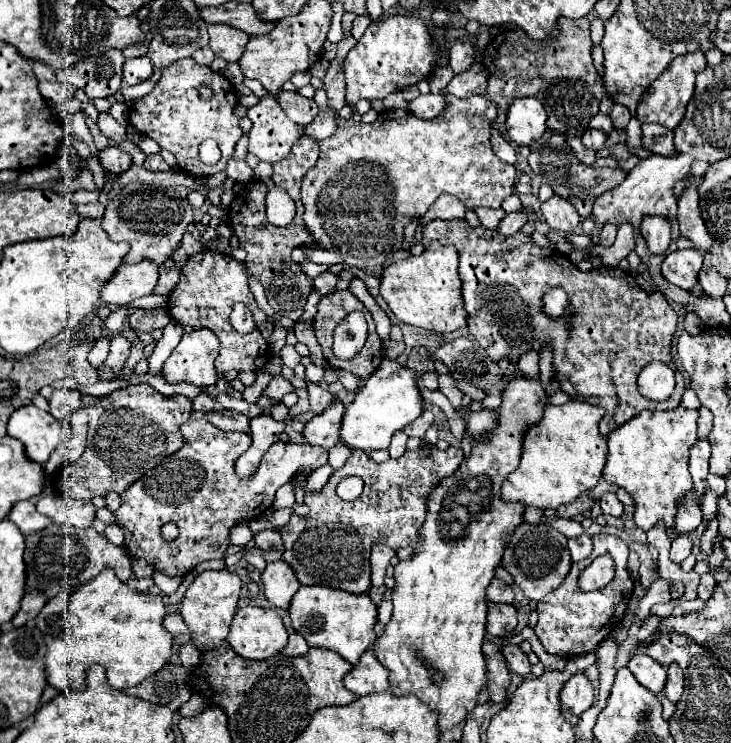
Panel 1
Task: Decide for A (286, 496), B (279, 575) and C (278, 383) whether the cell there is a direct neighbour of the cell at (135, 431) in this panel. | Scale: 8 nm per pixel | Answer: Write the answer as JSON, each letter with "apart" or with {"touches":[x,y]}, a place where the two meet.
{"A":"apart","B":"apart","C":"apart"}

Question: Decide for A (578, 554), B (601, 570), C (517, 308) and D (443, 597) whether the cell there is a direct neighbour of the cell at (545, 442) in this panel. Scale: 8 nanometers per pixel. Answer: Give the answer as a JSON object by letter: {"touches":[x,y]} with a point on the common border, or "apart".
{"A":"apart","B":"apart","C":{"touches":[593,404]},"D":{"touches":[518,465]}}

